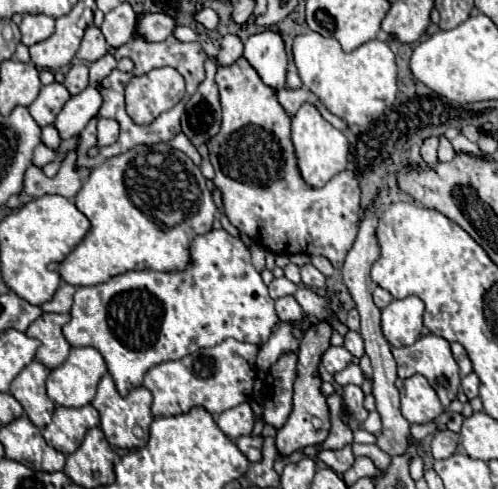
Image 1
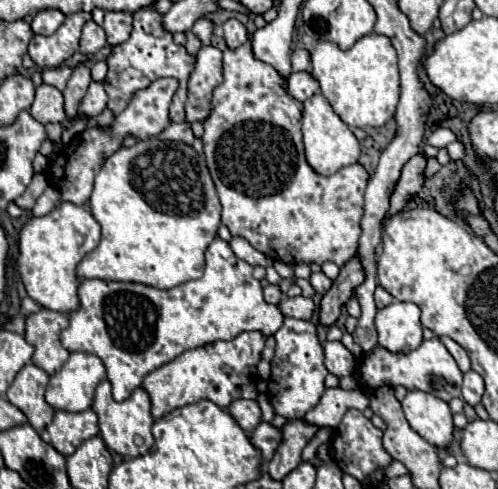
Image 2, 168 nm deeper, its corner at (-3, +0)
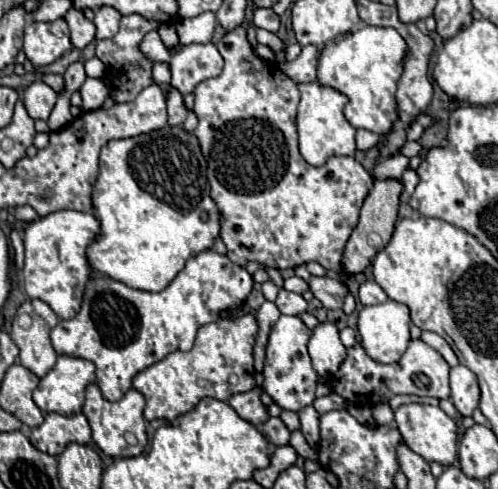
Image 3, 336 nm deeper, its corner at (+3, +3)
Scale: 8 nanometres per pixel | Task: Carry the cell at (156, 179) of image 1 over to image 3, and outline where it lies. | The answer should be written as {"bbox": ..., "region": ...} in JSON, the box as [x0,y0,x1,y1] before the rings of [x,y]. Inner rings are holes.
{"bbox":[88,126,222,292],"region":[[[164,126],[134,138],[110,140],[100,154],[100,174],[94,184],[92,202],[102,232],[88,248],[88,262],[96,272],[132,288],[148,292],[164,290],[184,268],[184,264],[202,250],[212,248],[220,234],[222,214],[216,202],[210,198],[206,158],[200,152],[198,138],[178,126]]]}

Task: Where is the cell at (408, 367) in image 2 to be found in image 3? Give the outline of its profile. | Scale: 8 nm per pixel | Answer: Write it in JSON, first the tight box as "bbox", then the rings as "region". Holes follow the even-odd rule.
{"bbox":[330,336,450,406],"region":[[[356,336],[358,344],[348,350],[348,358],[342,362],[338,372],[330,378],[330,388],[334,394],[342,396],[346,402],[372,406],[380,402],[388,402],[392,396],[398,394],[418,394],[418,396],[432,396],[432,398],[450,398],[450,382],[446,360],[432,348],[426,346],[422,340],[412,340],[396,364],[380,364],[374,362],[362,348],[360,336]]]}

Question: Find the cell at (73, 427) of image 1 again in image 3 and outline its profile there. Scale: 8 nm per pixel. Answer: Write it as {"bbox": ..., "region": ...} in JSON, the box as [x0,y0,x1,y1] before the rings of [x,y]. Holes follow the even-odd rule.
{"bbox":[34,414,92,456],"region":[[[46,414],[44,424],[34,430],[36,448],[50,454],[60,456],[66,444],[88,444],[92,438],[92,430],[84,414],[62,416],[62,414]]]}

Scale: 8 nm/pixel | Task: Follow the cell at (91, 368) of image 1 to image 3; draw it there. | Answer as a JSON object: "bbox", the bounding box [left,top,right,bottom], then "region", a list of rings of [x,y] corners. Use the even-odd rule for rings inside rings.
{"bbox":[34,356,96,416],"region":[[[58,356],[54,368],[40,380],[34,402],[48,414],[56,412],[62,416],[78,414],[84,406],[84,390],[96,380],[94,364],[74,356]]]}

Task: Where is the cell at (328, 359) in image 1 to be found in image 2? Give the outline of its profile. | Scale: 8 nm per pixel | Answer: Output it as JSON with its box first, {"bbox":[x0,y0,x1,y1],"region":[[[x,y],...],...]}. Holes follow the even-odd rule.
{"bbox":[324,341,356,377],"region":[[[334,341],[324,345],[324,365],[332,375],[344,377],[354,371],[356,359],[340,341]]]}

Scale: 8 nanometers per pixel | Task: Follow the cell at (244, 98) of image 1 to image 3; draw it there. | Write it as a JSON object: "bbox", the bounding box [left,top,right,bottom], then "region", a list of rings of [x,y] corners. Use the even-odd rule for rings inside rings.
{"bbox":[194,26,372,272],"region":[[[242,26],[226,32],[216,46],[224,58],[224,70],[220,76],[208,78],[194,88],[194,112],[198,116],[194,134],[208,162],[212,200],[224,216],[220,238],[226,244],[226,256],[242,268],[248,262],[258,262],[266,268],[284,270],[314,260],[326,270],[342,272],[344,246],[358,224],[360,206],[372,190],[372,174],[352,156],[334,156],[322,166],[310,166],[298,152],[294,118],[300,92],[296,84],[276,64],[268,64],[254,54]]]}

